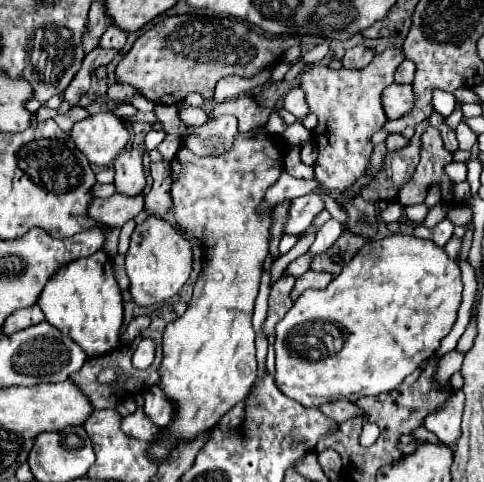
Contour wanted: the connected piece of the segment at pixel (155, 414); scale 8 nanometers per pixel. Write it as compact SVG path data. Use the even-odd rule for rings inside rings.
M158 385L148 387L144 393L144 399L146 399L144 413L148 415L148 419L158 427L166 427L174 417L174 409L172 409L172 403L162 393L162 389Z

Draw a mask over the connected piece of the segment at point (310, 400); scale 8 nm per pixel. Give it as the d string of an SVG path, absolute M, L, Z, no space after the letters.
M394 233L390 237L372 241L368 245L364 245L354 259L342 269L340 275L336 275L330 285L326 289L306 289L306 293L302 293L302 297L298 297L298 301L294 303L294 307L286 313L286 317L276 325L276 387L290 399L298 401L304 407L316 407L318 401L326 403L326 401L338 401L338 399L348 399L348 401L358 401L366 395L378 395L378 393L388 393L390 389L396 389L410 373L414 373L422 361L426 361L438 347L440 341L450 333L454 321L456 321L456 313L460 307L460 295L462 295L462 279L460 279L460 267L454 259L450 259L446 255L446 251L438 245L434 245L432 241L426 239L418 239L412 235L402 235L402 233Z

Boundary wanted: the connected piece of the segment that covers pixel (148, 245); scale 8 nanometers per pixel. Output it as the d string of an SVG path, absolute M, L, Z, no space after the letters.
M148 217L136 225L130 247L126 251L126 273L130 277L132 299L142 305L156 305L174 297L180 287L188 281L192 271L192 239L180 227L160 217Z

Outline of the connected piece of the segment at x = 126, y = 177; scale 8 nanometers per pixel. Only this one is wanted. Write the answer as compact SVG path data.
M128 149L120 153L114 161L114 169L116 169L116 177L114 177L116 193L124 193L124 195L142 193L142 189L146 187L146 179L144 179L144 165L140 151Z

